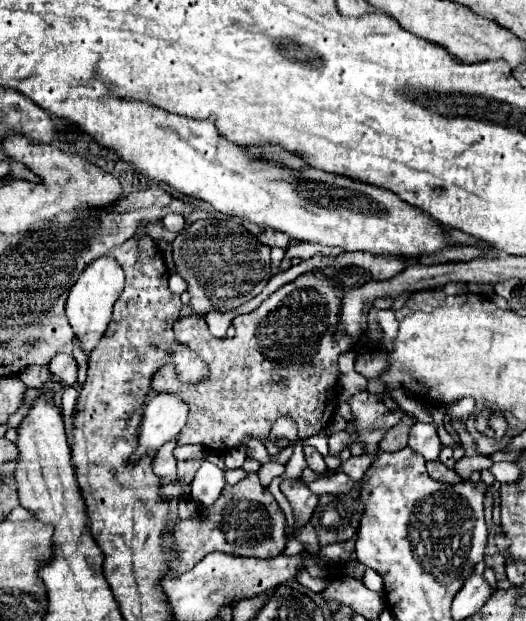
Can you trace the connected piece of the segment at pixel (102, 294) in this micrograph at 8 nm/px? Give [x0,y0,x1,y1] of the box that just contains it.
[66,254,124,352]

